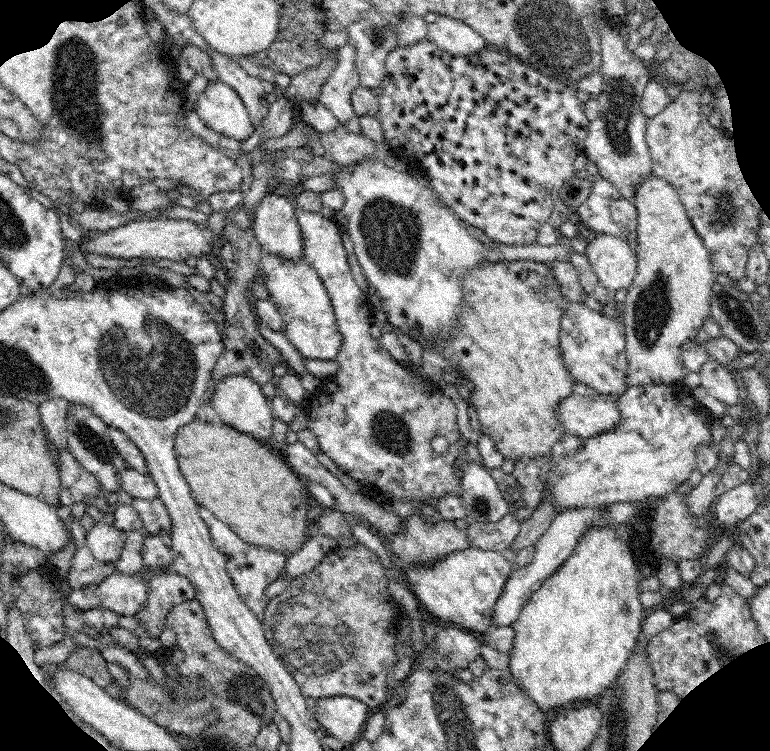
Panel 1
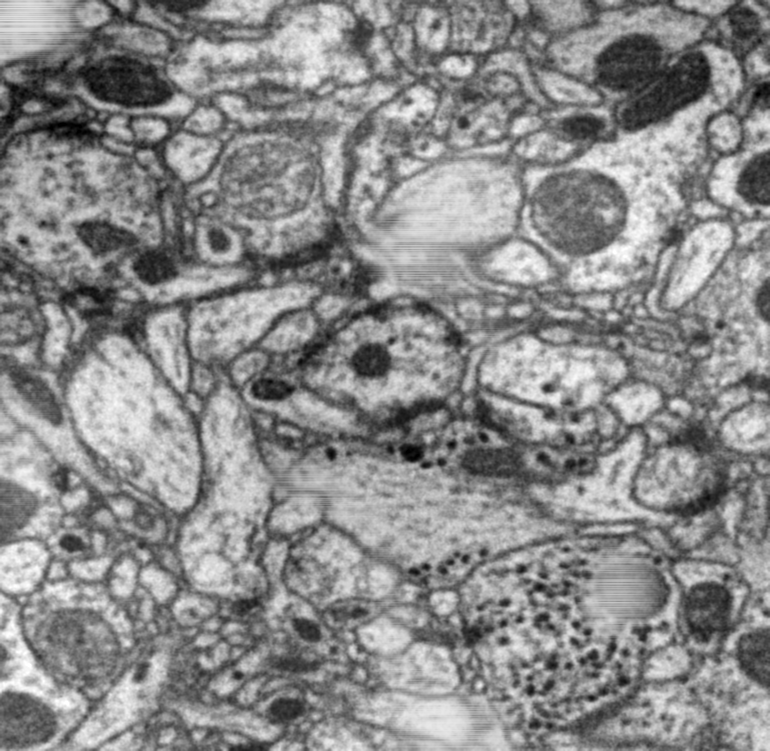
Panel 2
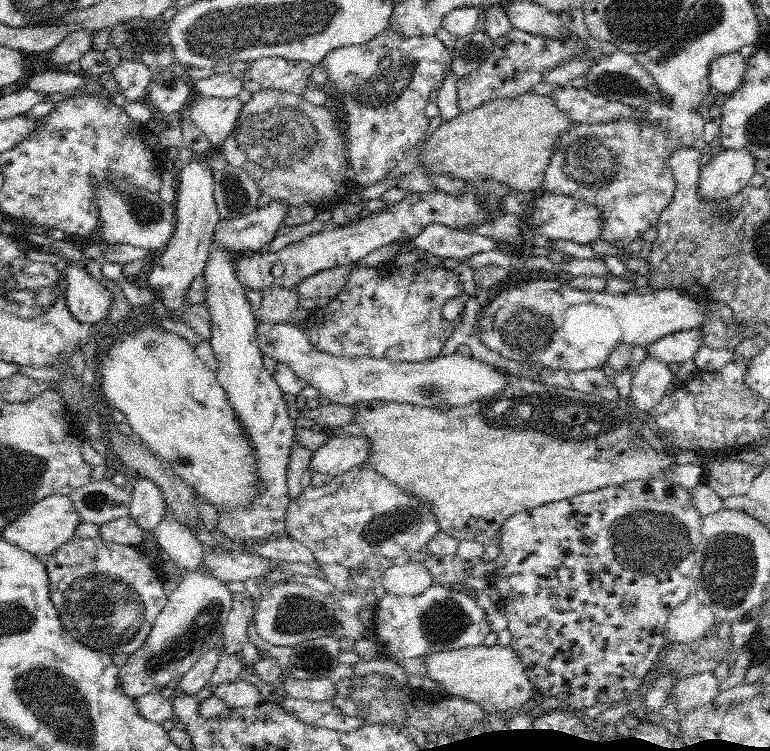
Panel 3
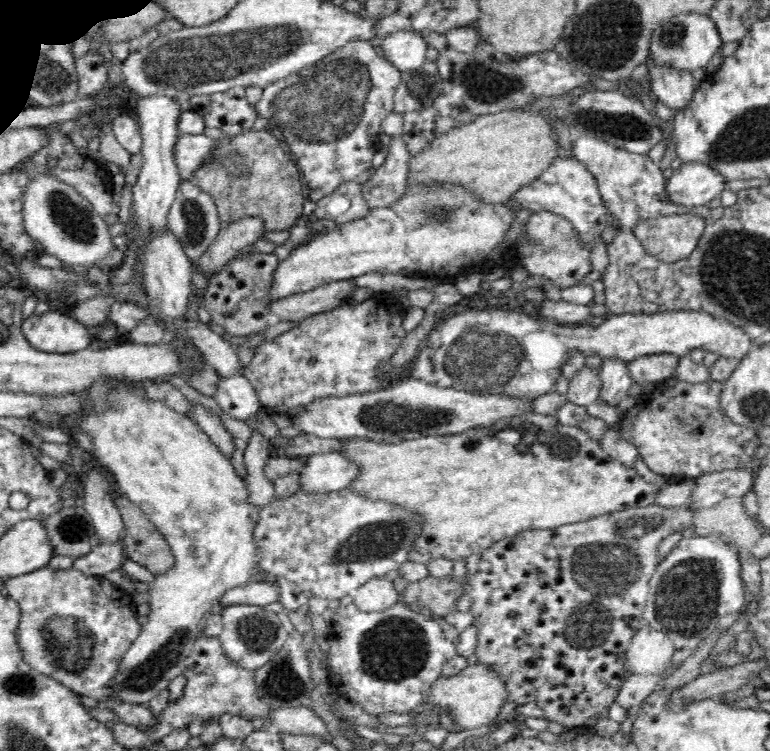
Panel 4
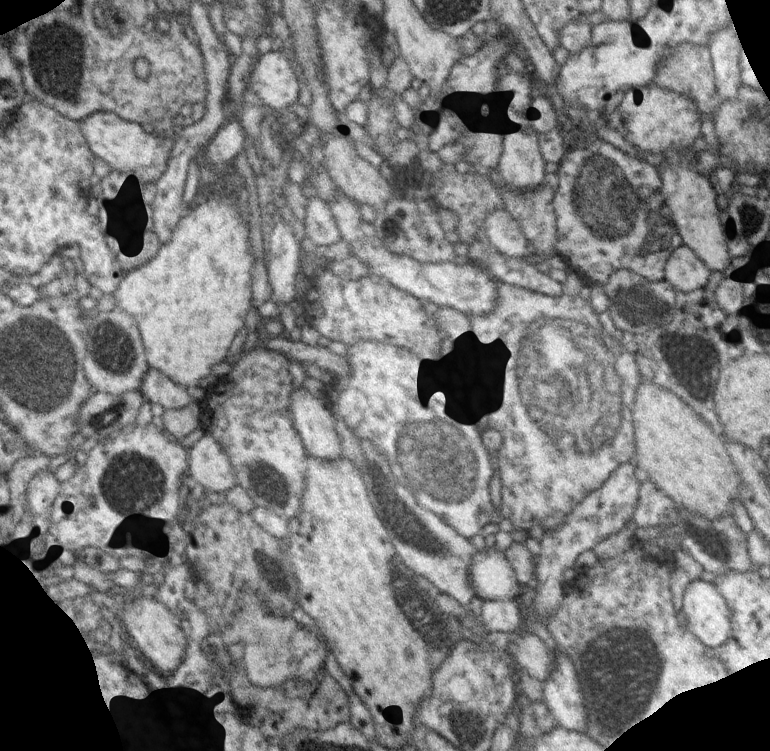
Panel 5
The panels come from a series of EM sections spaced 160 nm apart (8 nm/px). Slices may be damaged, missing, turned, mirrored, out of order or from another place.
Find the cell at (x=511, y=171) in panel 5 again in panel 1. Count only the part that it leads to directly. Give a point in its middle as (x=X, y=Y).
(x=343, y=715)

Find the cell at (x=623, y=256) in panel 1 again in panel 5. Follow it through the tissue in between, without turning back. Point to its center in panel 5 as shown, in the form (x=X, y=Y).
(x=208, y=464)

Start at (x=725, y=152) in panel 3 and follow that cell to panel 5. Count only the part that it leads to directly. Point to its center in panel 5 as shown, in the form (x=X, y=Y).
(x=707, y=618)

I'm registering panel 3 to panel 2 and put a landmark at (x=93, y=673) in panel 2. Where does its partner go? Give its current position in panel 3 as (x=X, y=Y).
(x=108, y=632)

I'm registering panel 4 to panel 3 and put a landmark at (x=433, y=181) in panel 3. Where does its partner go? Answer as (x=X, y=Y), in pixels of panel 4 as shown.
(x=383, y=209)

